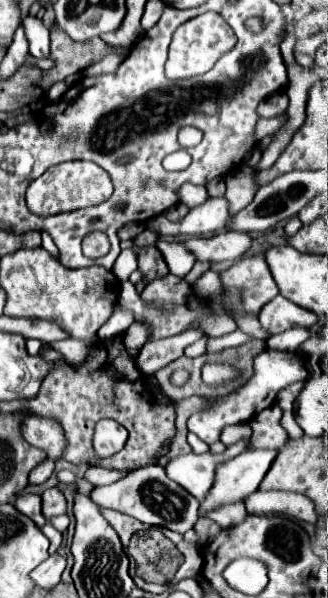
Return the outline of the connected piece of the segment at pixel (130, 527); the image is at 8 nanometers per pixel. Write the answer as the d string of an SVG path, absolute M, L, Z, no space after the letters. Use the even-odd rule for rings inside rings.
M101 508L101 512L103 512L103 516L109 520L109 524L117 530L117 534L119 534L119 538L121 538L121 544L124 550L127 549L129 540L135 532L139 532L139 530L147 530L147 528L149 528L147 524L141 524L139 520L135 520L135 518L131 518L131 516L125 516L125 514L121 514L121 512L105 510L105 508Z

